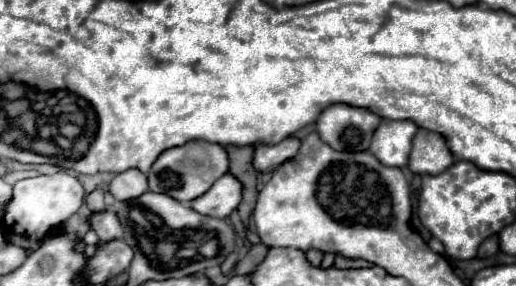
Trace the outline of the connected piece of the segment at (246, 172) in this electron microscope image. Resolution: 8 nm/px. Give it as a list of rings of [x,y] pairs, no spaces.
[[[227,147],[227,155],[229,155],[229,173],[233,177],[237,177],[243,185],[243,199],[239,203],[239,213],[241,213],[241,221],[247,225],[247,217],[251,215],[253,207],[255,207],[255,199],[257,199],[257,177],[259,173],[253,169],[251,159],[253,159],[253,147]]]

